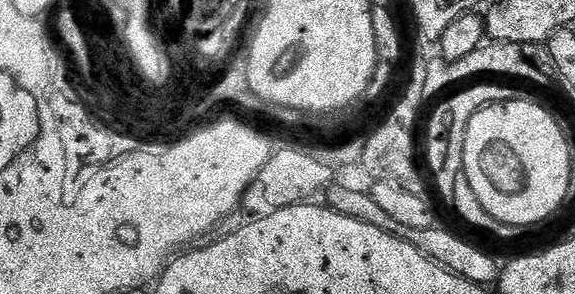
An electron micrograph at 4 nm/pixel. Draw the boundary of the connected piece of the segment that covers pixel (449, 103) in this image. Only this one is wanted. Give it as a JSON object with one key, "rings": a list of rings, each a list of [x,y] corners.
{"rings":[[[469,84],[448,95],[453,95],[453,97],[445,96],[439,102],[441,105],[428,117],[428,142],[425,143],[424,149],[428,152],[428,169],[432,172],[433,179],[436,180],[437,191],[444,196],[444,199],[451,198],[457,174],[464,171],[464,140],[470,119],[474,119],[474,115],[479,109],[485,109],[486,106],[501,100],[502,94],[496,85],[499,84]]]}

